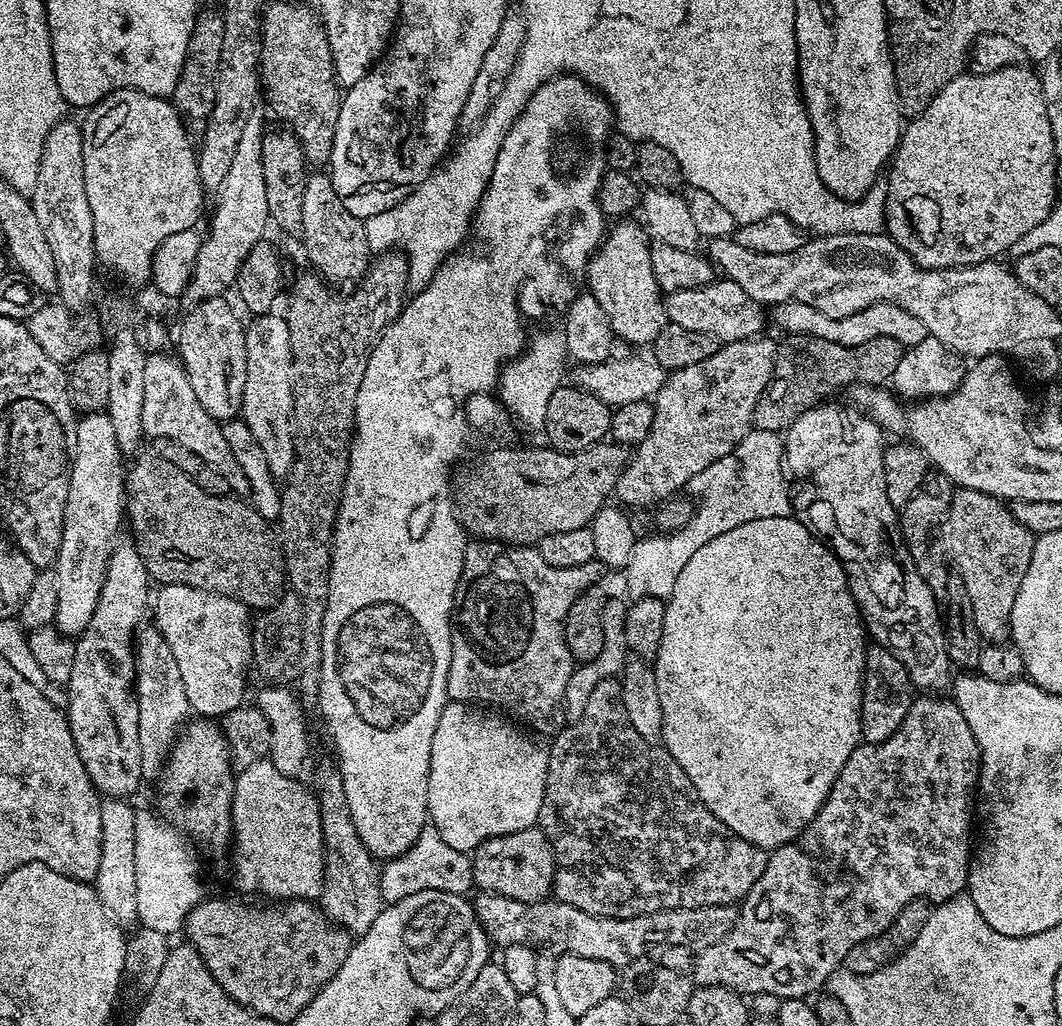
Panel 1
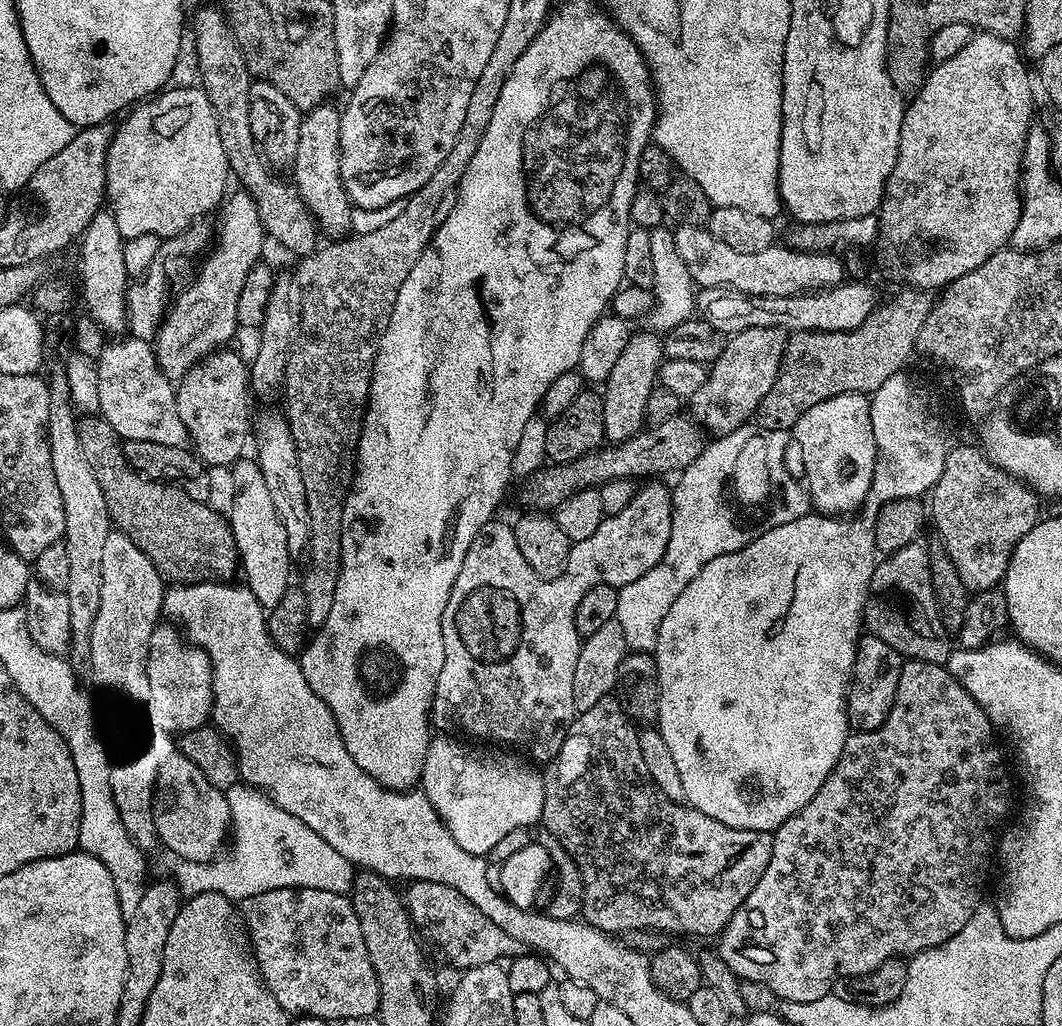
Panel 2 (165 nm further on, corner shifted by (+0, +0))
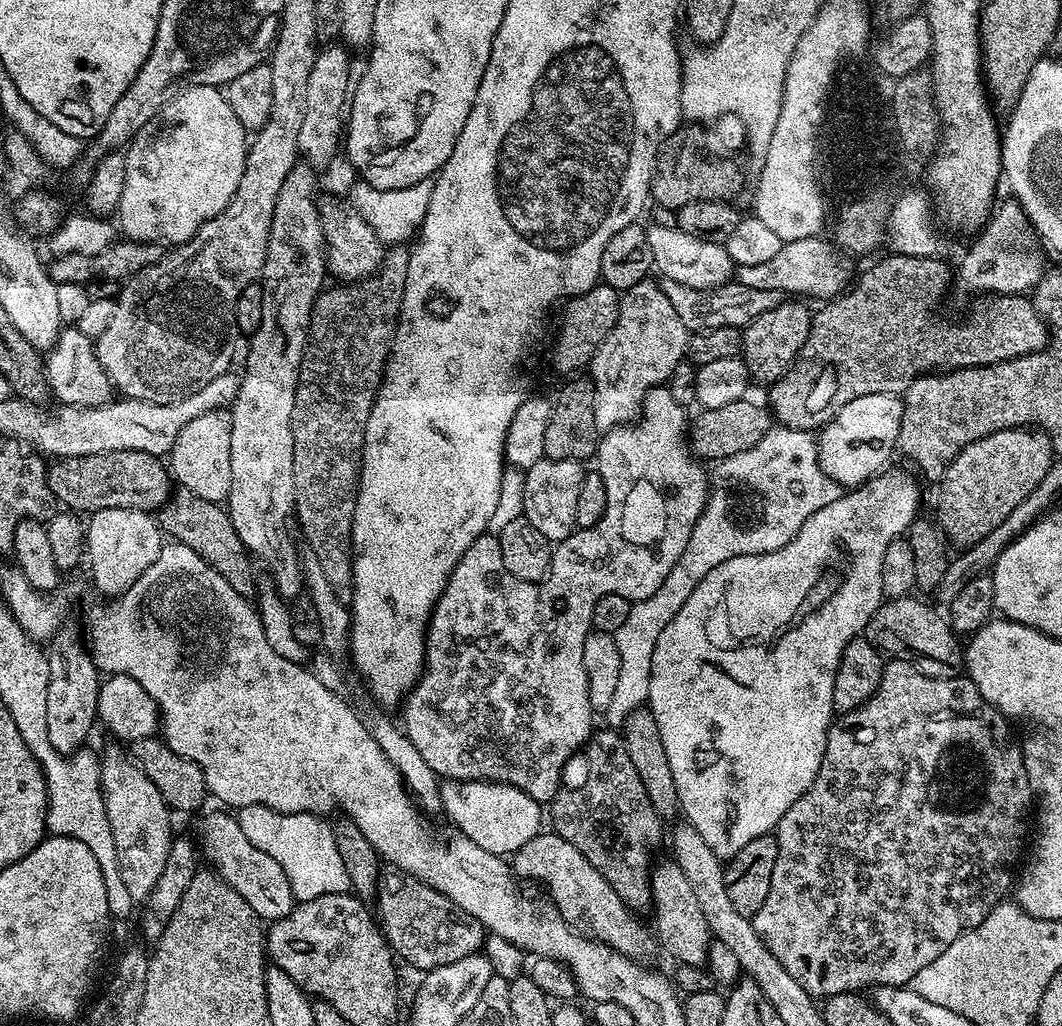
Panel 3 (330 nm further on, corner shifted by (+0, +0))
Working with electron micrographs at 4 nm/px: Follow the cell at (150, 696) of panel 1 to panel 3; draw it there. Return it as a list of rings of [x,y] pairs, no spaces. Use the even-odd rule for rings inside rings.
[[[208,812],[200,820],[198,848],[203,859],[205,856],[212,863],[209,865],[215,872],[233,890],[242,894],[242,898],[246,898],[250,910],[254,910],[261,921],[271,922],[286,918],[286,914],[290,914],[298,903],[286,878],[286,870],[282,870],[282,866],[278,866],[278,862],[274,862],[270,854],[262,854],[262,850],[258,850],[258,846],[254,846],[254,842],[250,842],[250,838],[242,834],[242,826],[235,815],[224,812]]]

